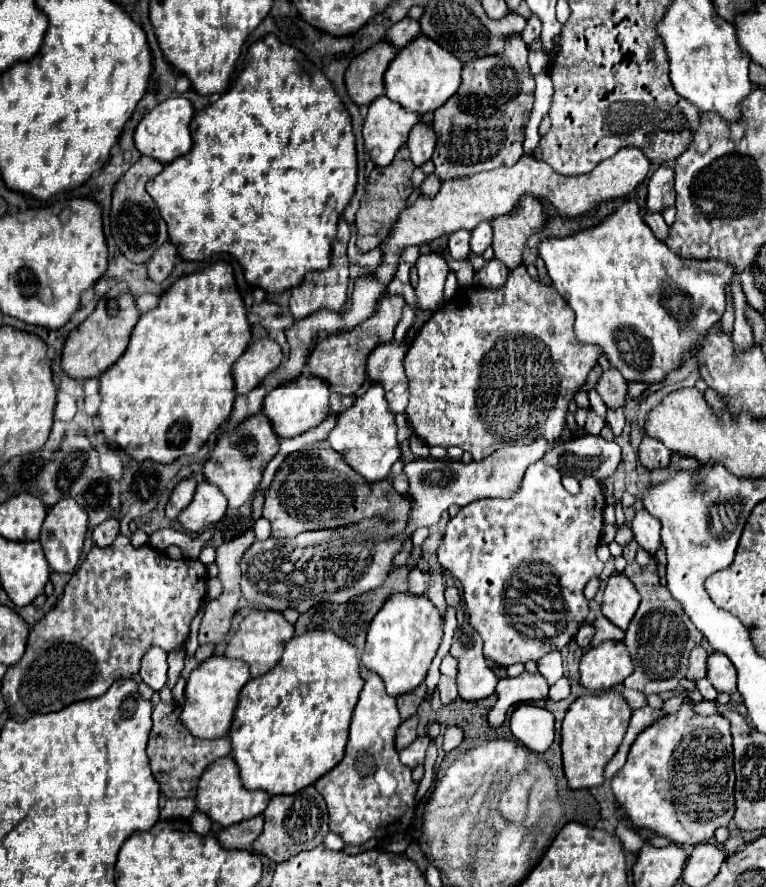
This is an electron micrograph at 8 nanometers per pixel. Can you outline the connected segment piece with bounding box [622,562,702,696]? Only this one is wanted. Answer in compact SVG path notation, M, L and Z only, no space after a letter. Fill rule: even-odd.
M632 562L624 568L622 574L634 582L636 590L642 596L642 602L624 638L624 644L628 646L634 664L634 672L624 680L624 686L632 690L640 690L646 696L672 692L680 686L680 680L686 678L690 650L702 642L702 634L694 628L694 624L684 614L682 606L672 598L668 588L660 584L654 564L642 568L636 562Z

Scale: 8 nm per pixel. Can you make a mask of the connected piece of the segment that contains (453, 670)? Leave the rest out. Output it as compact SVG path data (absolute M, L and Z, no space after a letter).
M448 654L448 656L444 656L444 660L442 660L442 664L440 664L440 672L442 672L444 676L456 678L458 668L456 668L456 660L454 660L450 654Z

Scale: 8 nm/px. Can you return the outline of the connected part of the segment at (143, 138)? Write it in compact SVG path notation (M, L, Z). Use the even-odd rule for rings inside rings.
M174 96L168 98L164 102L160 102L154 110L150 110L138 124L136 132L134 132L134 142L136 148L150 158L156 158L162 164L172 162L174 158L186 154L188 150L192 150L192 134L190 134L190 122L192 122L192 114L194 108L190 104L190 100L182 98L182 96Z

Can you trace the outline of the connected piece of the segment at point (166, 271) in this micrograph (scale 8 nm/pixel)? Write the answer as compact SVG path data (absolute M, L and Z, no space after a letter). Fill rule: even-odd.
M164 242L156 254L148 260L148 276L154 280L154 282L164 282L172 270L174 270L174 264L176 264L176 258L178 258L178 250L172 242Z

